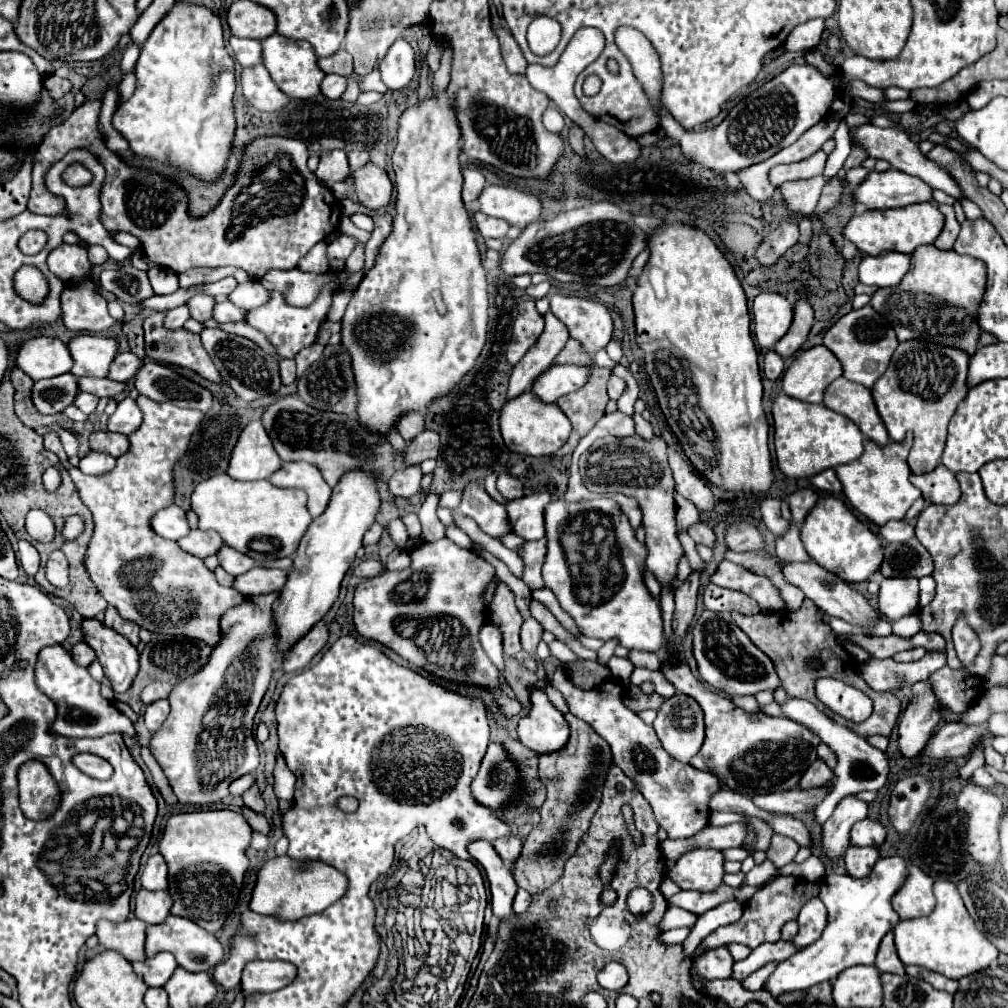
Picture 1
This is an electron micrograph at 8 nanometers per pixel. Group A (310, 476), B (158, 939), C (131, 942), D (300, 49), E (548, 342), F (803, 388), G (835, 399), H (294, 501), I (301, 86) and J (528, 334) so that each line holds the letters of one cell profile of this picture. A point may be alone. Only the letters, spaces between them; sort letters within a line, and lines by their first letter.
A
B
C
D I
E
F
G
H
J

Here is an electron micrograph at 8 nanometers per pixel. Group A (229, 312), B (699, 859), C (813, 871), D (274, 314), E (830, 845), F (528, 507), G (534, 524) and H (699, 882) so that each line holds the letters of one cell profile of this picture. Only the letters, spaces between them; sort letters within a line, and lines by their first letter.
A
B H
C
D
E
F G

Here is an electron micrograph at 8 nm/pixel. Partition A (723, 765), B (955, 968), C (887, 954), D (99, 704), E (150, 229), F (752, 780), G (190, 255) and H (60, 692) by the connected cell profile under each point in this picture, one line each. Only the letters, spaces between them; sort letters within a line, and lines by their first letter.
A F
B
C
D H
E G

